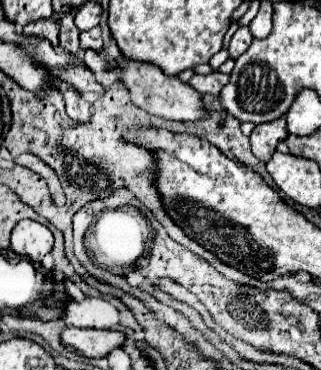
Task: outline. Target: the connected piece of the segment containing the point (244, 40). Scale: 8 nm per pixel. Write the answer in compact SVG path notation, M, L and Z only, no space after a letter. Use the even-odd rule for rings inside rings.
M240 27L234 35L232 35L232 39L230 39L230 45L228 45L228 51L230 51L230 57L232 59L238 59L248 47L250 47L250 43L252 43L252 33L250 33L250 27Z

